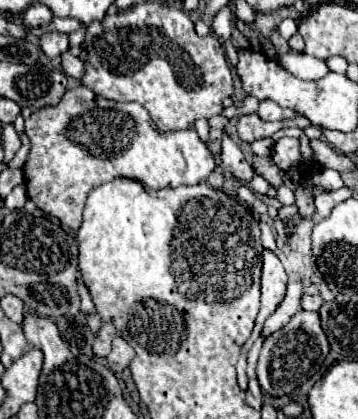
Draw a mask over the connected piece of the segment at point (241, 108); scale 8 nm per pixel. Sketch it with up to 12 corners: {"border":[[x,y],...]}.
{"border":[[255,97],[227,107],[225,117],[241,117],[257,113],[259,101]]}

